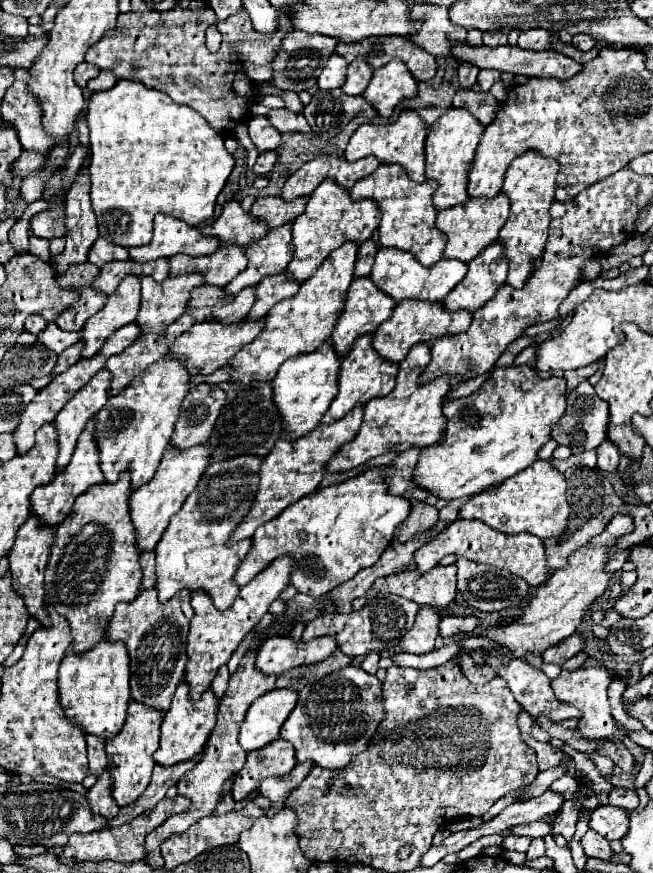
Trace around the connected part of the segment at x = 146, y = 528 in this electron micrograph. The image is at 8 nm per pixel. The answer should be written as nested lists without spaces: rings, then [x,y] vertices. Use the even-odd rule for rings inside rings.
[[[208,444],[192,446],[188,450],[168,446],[164,450],[164,456],[156,468],[154,478],[150,482],[142,484],[140,488],[136,488],[130,496],[130,512],[132,512],[132,522],[136,524],[136,532],[138,532],[136,542],[138,542],[140,552],[152,550],[158,544],[158,540],[162,538],[164,530],[170,524],[170,518],[182,508],[184,500],[196,488],[200,476],[208,468],[208,464],[210,464],[208,462]]]

